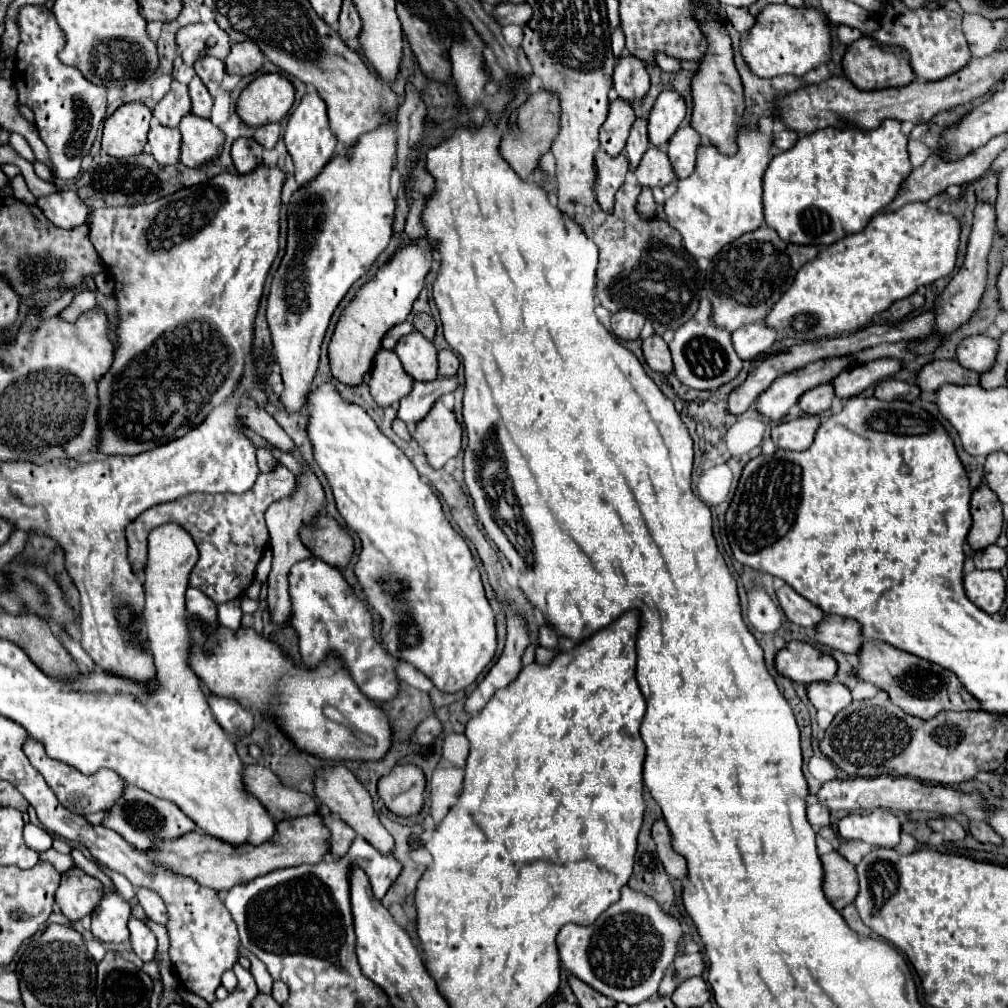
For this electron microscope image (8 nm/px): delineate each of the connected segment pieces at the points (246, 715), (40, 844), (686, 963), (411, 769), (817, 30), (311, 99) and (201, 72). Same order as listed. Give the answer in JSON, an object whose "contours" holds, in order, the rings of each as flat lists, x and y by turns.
{"contours":[[[206,692,206,696,216,722,224,730,242,736,254,728,254,716,250,708,244,708,242,704,238,704,238,700,230,696,216,696,214,692]],[[30,822,24,826,24,840,26,840,26,844,30,844,32,850,36,850,36,852,45,852,51,849,53,843,53,838,46,830,34,826,34,824,30,824]],[[682,954,674,960,674,972,676,972,676,978,682,982,682,980,688,980,692,976,700,976,704,972,704,960,702,960,702,954]],[[396,764,390,774,378,782,378,796,386,808,398,816,414,816,424,804,426,778,414,764]],[[768,4,756,16,756,26,740,40,740,54,752,74,760,78,774,76,804,76,812,68,828,62,830,58,830,32,816,10,796,10,788,4]],[[308,88,308,94,302,98,298,108,292,112,288,126,286,126,284,142,286,142,288,154,292,156,294,176,300,186,306,184,308,180,312,180,324,168,324,164,336,154,338,140,334,138,334,134,330,134,330,126,328,126,328,118,326,118,326,104,322,102,322,98,318,96,318,92,314,88]],[[208,56,208,58,198,60,198,62,194,64,194,70,196,70,196,74,202,78,204,86,208,88,208,92,210,92,212,96,216,96,218,88,222,86,222,80,224,80,224,76,226,76,224,62,218,60,218,58,210,58,210,56]]]}

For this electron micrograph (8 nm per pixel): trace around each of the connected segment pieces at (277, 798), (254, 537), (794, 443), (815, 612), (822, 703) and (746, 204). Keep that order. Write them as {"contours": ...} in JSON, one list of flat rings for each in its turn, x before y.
{"contours":[[[246,764,242,770,242,780,246,790,250,790,250,794,262,802,276,822,318,812,314,798,282,786,274,772,270,772,266,766]],[[278,464,268,474,258,474,258,480,246,494,190,494,176,502,152,506,126,526,128,558,134,574,142,574,148,558,148,534,162,524,178,524,194,538,200,558,190,572,188,586,202,590,216,604,238,600,246,596,248,586,254,582,254,570,268,542,264,512,272,502,288,498,296,490,294,474]],[[804,416,790,422,782,422,772,428,772,440,778,448,784,450,806,450,812,444,812,438,820,426,816,416]],[[782,586,780,590,776,590,776,598,786,618,802,628,814,628,824,618,824,612,818,606,796,594,790,586]],[[812,682,808,686,808,698,814,708,822,708,832,714,840,712,852,702,850,690,840,682]],[[744,126,738,130,736,144,738,152,734,156,718,152,712,144,700,144,694,172,686,180,678,180,676,194,664,204,668,224,682,234,684,248,694,258,712,258,722,246,764,224,762,174,772,158,772,136,764,134,758,126]]]}

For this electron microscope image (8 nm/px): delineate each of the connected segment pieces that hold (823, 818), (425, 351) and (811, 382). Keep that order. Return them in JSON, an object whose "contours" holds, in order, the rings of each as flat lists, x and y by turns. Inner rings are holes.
{"contours":[[[812,804,812,806,808,806,808,820,814,830,820,830,822,826,830,824,830,812,826,808,822,808,820,804]],[[414,330,406,334,406,338,400,338,394,352,414,380,428,382,438,376,438,352,420,332]],[[832,358,832,360,818,360,798,368,790,374,778,376,768,390,764,390,756,400,756,410,768,420,782,420,788,410,798,402,800,394,806,390,816,388,818,384,830,382,850,364,846,358]]]}

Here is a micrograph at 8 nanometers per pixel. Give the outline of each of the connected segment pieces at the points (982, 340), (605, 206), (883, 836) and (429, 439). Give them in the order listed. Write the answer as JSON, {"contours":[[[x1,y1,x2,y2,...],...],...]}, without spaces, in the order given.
{"contours":[[[982,334,968,336,958,344,956,360,962,362,962,366,966,366,968,370,982,374,994,364,996,350,998,350,998,340]],[[604,150,596,152,596,168,598,168,598,202,602,210,612,212,614,194,622,186,630,164,626,162,626,154,608,156]],[[874,810,870,814,848,814,838,822,844,840,862,840,878,848,896,848,900,844,900,820,890,810]],[[438,400,430,414,416,424,412,440,424,450,432,468,442,468,458,454,462,446,462,428,458,426,454,412]]]}

